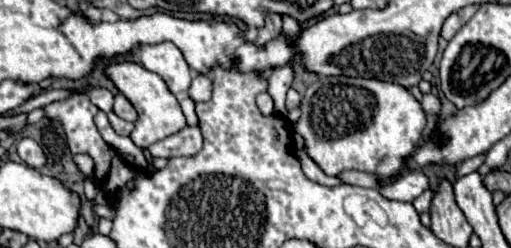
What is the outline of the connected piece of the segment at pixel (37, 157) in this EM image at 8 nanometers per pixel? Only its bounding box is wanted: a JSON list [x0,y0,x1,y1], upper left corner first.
[18,137,46,169]

